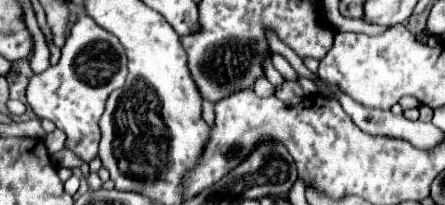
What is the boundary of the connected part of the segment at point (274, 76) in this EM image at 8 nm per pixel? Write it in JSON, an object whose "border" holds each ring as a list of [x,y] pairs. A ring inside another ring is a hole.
{"border":[[[267,56],[265,58],[265,62],[263,62],[263,70],[265,72],[265,77],[275,86],[279,86],[284,82],[284,78],[281,76],[279,72],[274,68],[271,56]]]}

